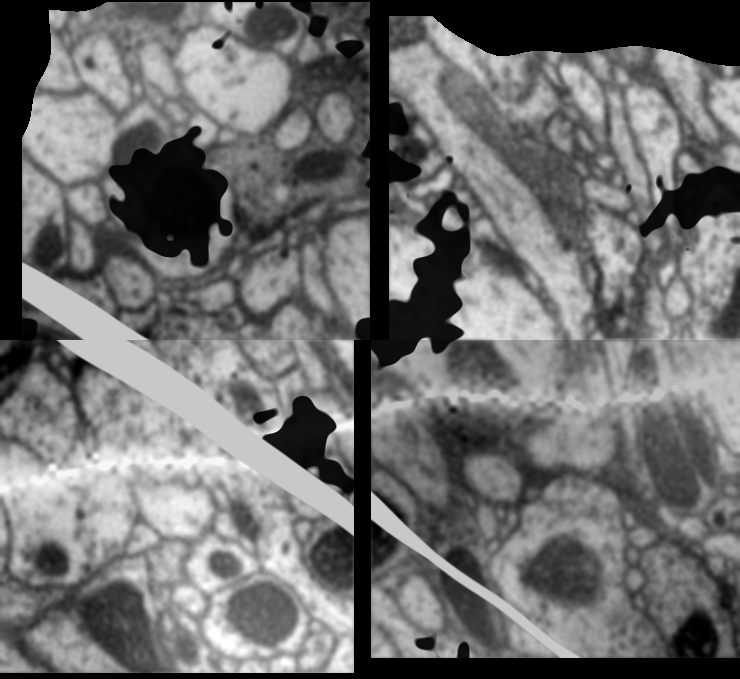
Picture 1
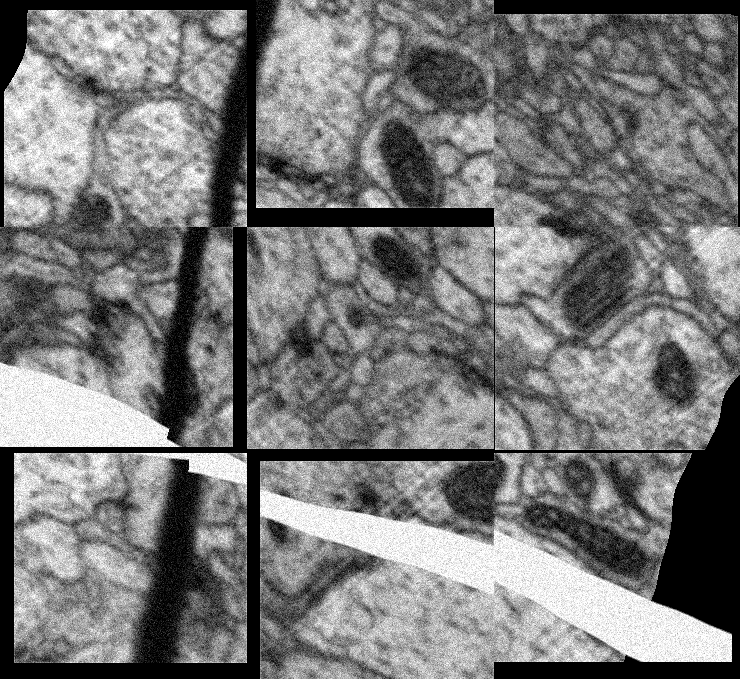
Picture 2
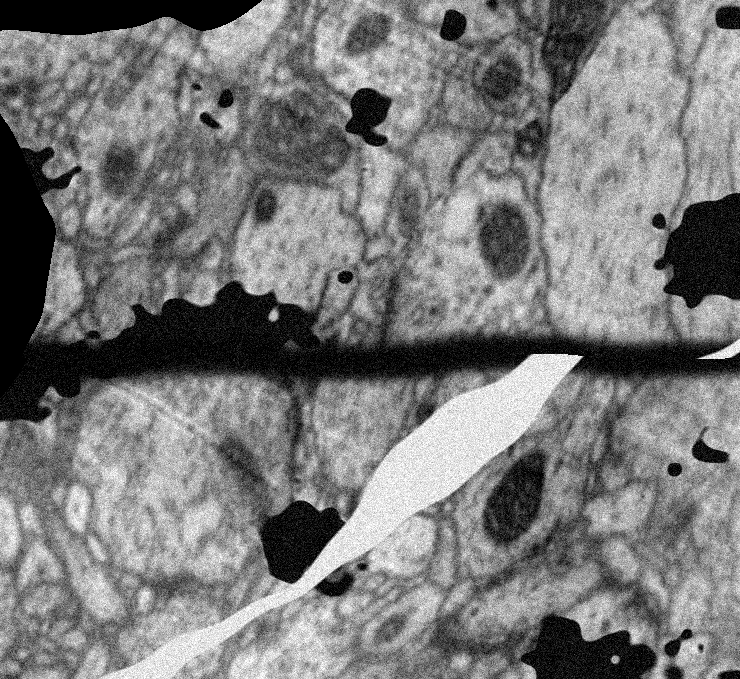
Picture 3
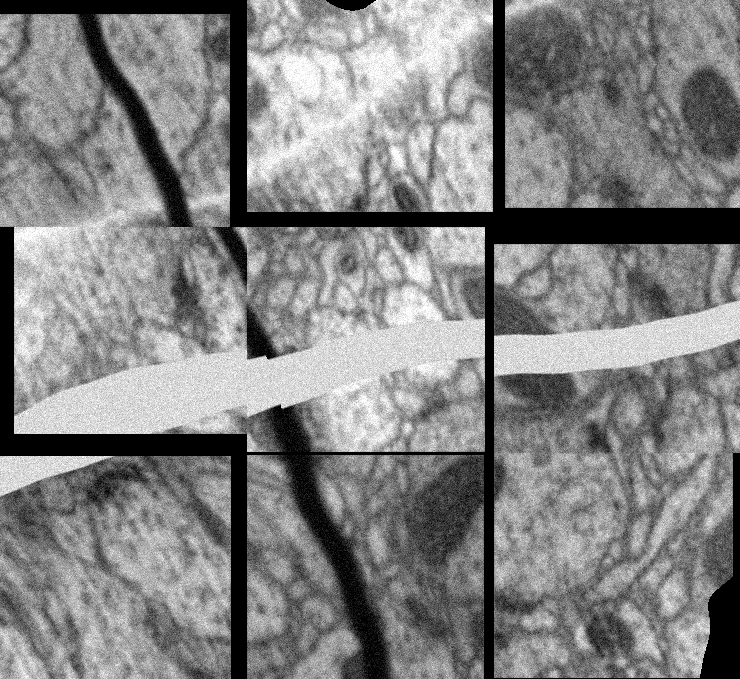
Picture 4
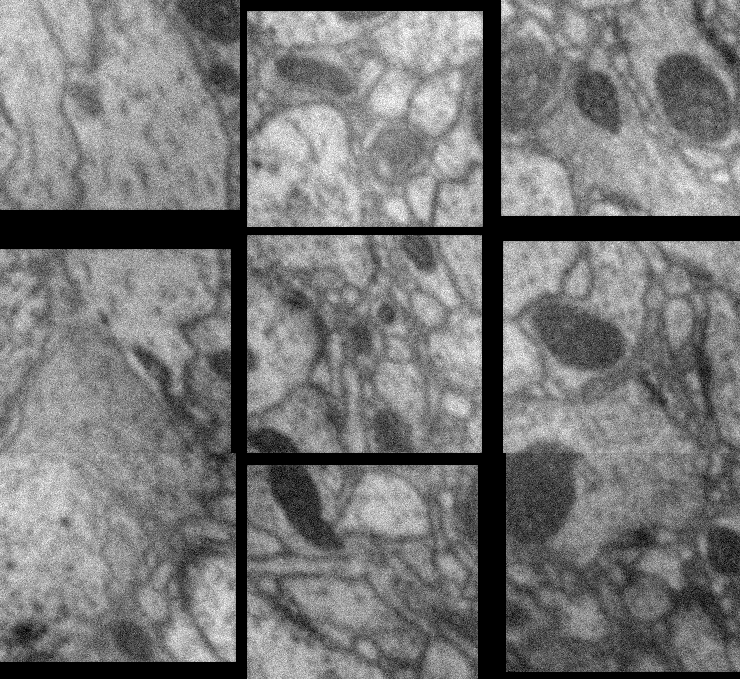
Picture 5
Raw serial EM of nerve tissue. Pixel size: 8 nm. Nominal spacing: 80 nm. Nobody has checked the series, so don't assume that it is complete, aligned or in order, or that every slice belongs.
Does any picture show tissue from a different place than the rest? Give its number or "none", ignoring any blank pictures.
1

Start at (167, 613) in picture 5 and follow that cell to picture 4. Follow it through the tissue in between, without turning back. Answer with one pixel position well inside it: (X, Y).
(58, 497)

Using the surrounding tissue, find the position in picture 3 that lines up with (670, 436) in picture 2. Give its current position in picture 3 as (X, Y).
(431, 18)

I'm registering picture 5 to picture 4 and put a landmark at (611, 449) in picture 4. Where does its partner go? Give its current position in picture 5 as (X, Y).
(668, 394)

